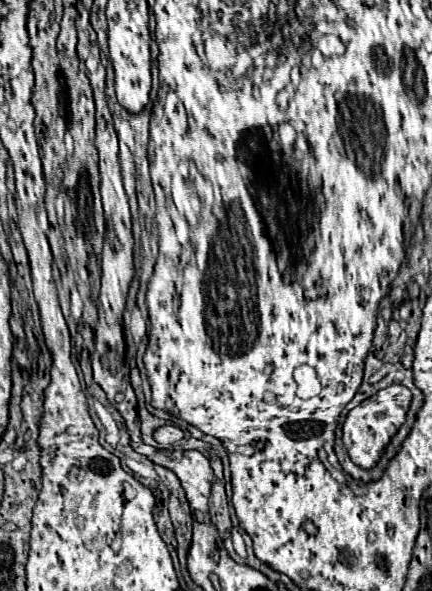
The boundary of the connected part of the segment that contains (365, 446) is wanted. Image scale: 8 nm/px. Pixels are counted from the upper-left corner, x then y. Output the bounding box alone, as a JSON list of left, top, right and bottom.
[343,385,411,469]

